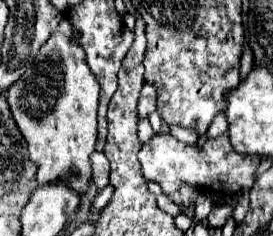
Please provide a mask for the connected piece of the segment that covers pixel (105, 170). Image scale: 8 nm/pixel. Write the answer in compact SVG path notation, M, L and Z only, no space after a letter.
M92 153L90 161L92 161L92 181L96 183L98 189L104 189L110 177L110 163L104 153Z

